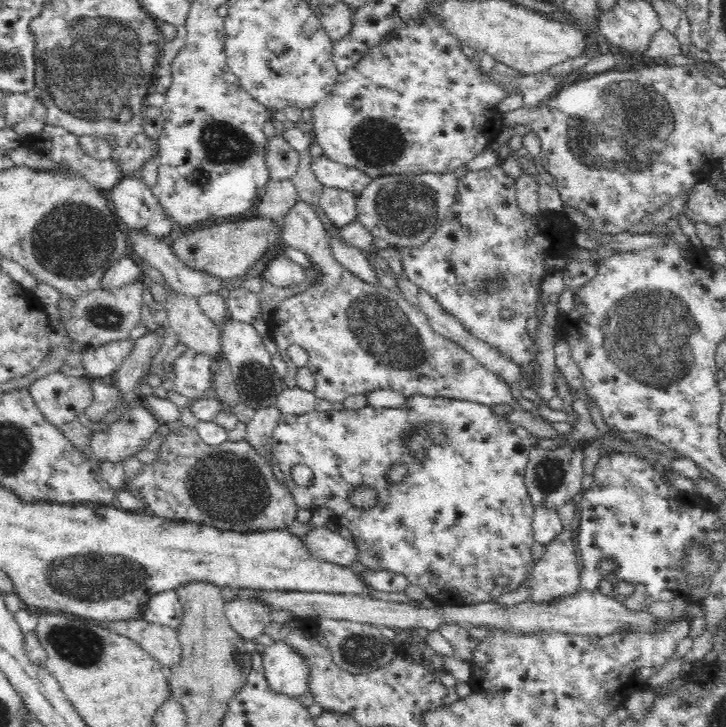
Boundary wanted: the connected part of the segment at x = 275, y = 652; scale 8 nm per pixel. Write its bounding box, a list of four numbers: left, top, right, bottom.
[261,642,308,698]

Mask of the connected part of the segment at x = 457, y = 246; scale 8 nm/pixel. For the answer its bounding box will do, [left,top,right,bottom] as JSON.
[397,163,576,367]

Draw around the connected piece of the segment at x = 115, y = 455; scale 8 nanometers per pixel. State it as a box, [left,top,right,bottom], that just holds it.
[90,401,160,464]

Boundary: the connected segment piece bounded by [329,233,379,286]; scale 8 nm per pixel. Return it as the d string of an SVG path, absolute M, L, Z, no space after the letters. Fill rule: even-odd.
M337 233L329 238L329 245L332 249L333 257L344 268L348 269L350 273L356 274L356 277L363 279L365 282L372 282L373 284L377 284L377 286L379 285L374 267L368 261L362 249L346 246L339 239Z

